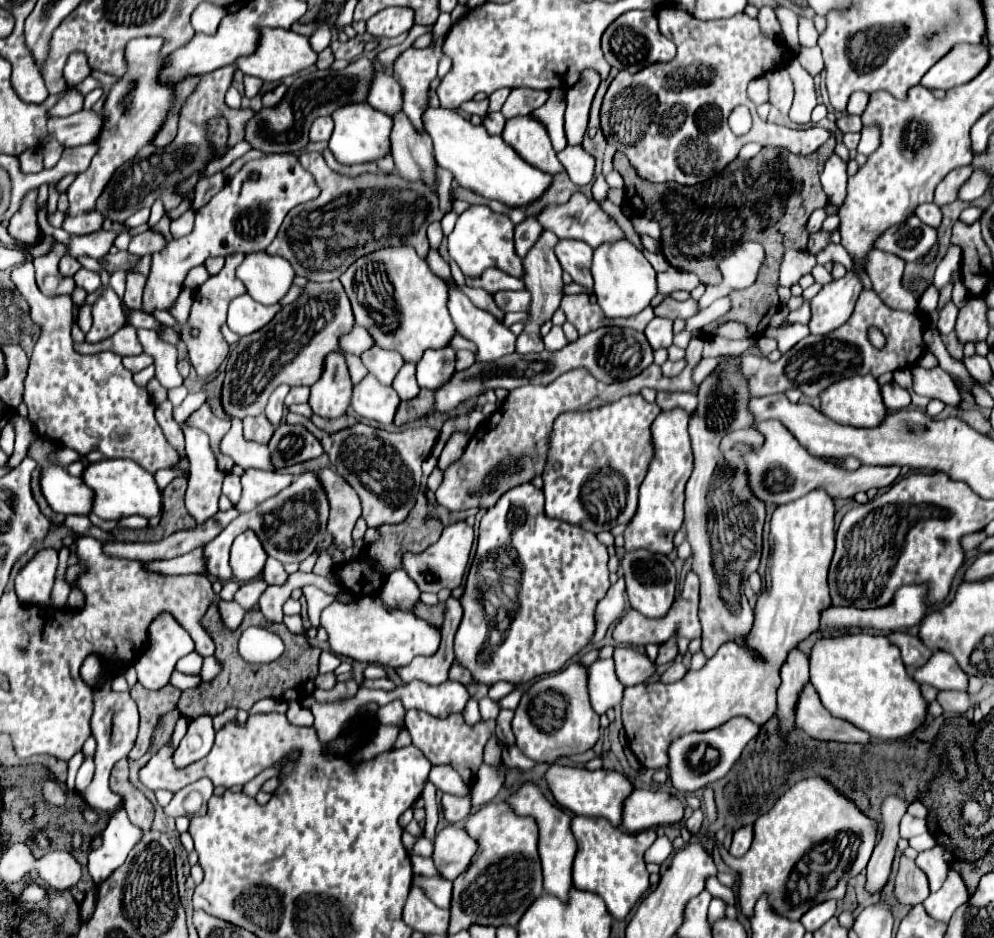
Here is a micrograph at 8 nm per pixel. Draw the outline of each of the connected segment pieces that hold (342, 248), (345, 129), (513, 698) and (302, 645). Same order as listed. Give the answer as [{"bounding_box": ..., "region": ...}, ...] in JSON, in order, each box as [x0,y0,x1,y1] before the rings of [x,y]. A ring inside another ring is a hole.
[{"bounding_box":[269,152,445,282],"region":[[[305,152],[299,162],[315,176],[321,196],[293,208],[277,238],[269,246],[269,254],[283,256],[291,262],[297,276],[327,282],[339,278],[357,258],[385,246],[413,246],[421,258],[427,256],[429,242],[425,230],[431,222],[441,220],[445,212],[439,208],[439,196],[425,182],[409,182],[399,174],[359,174],[355,178],[333,172],[319,152]]]},{"bounding_box":[329,102,391,164],"region":[[[353,102],[351,106],[343,106],[331,114],[335,128],[329,140],[329,150],[341,164],[363,164],[371,160],[383,158],[391,146],[389,146],[389,134],[391,134],[391,118],[367,102]]]},{"bounding_box":[501,688,523,710],"region":[[[515,688],[511,694],[507,694],[503,700],[501,700],[501,708],[509,708],[509,710],[515,710],[519,700],[523,696],[523,690],[521,688]]]},{"bounding_box":[177,606,321,720],"region":[[[209,606],[209,610],[203,616],[203,626],[205,626],[205,630],[211,634],[211,638],[215,642],[215,654],[213,656],[219,660],[221,672],[211,682],[201,682],[197,688],[185,690],[181,694],[181,700],[179,700],[177,706],[179,706],[181,714],[187,716],[189,720],[199,718],[203,714],[217,716],[229,706],[249,710],[259,698],[303,698],[303,696],[313,694],[321,650],[317,646],[311,646],[303,634],[289,632],[285,624],[267,624],[267,620],[263,618],[261,612],[247,612],[243,624],[235,632],[229,632],[221,624],[217,606]],[[249,626],[267,626],[267,628],[271,628],[285,644],[283,654],[277,660],[269,662],[269,664],[251,664],[251,662],[243,660],[239,656],[239,652],[237,652],[237,640],[239,640],[241,632],[245,628],[249,628]]]}]

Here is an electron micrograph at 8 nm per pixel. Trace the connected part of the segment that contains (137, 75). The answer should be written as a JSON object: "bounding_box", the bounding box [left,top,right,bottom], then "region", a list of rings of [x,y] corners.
{"bounding_box":[67,38,173,216],"region":[[[135,38],[127,44],[127,74],[117,84],[113,84],[107,94],[105,108],[103,108],[107,122],[97,140],[101,148],[95,154],[87,172],[81,172],[77,180],[69,186],[67,216],[89,212],[95,206],[95,200],[103,192],[113,172],[119,166],[123,166],[127,160],[131,160],[143,146],[151,144],[151,138],[157,134],[159,126],[163,124],[167,116],[169,100],[173,96],[173,88],[159,86],[159,70],[163,66],[163,58],[159,58],[161,44],[163,44],[161,38]]]}

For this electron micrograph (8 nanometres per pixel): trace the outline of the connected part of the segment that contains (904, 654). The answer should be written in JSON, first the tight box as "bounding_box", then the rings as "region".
{"bounding_box":[887,632,933,668],"region":[[[891,632],[887,634],[887,638],[901,650],[901,660],[905,666],[919,668],[933,654],[931,650],[927,650],[927,646],[923,646],[923,642],[917,636],[911,636],[907,632]]]}

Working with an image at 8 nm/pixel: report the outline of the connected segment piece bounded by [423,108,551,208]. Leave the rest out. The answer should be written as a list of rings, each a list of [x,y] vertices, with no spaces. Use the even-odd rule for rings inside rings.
[[[427,108],[423,114],[423,128],[433,140],[433,156],[437,164],[451,170],[461,186],[471,188],[483,198],[521,208],[539,198],[551,184],[549,174],[523,162],[523,158],[519,158],[519,154],[507,146],[501,136],[489,134],[483,124],[473,126],[457,110]]]

